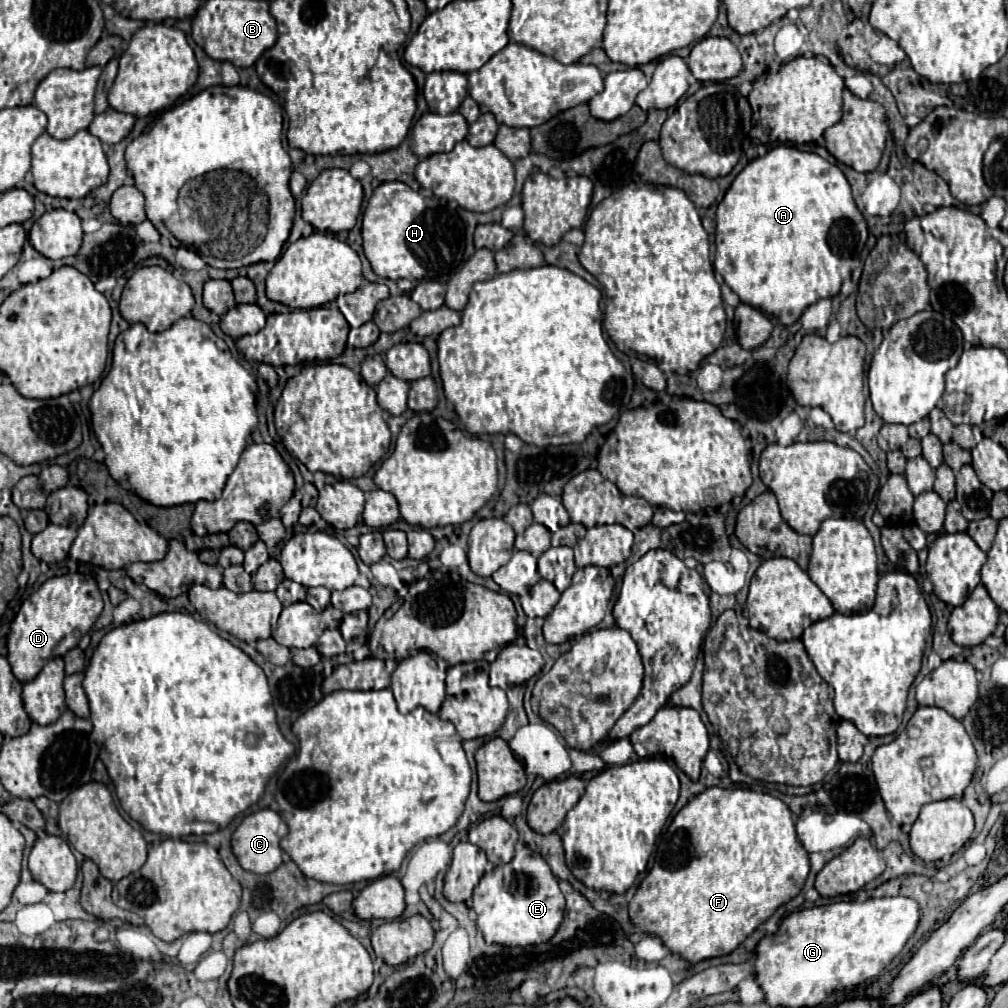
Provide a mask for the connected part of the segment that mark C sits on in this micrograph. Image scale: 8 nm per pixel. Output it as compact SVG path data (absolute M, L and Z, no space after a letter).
M260 809L242 819L238 829L232 833L232 851L238 859L238 863L252 873L270 873L282 863L282 849L280 839L286 837L286 823L280 819L280 815L272 809Z

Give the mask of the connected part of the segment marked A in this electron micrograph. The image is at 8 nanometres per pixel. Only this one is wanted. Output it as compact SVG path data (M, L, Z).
M780 144L772 151L768 151L764 157L758 157L754 161L750 161L740 173L738 177L734 179L734 183L730 185L730 189L726 191L724 199L720 201L720 205L717 205L716 211L716 229L715 229L715 245L713 255L713 266L716 273L722 275L724 283L740 297L742 303L748 303L752 305L754 309L758 309L760 313L764 315L770 315L774 319L778 319L782 325L792 325L796 321L796 317L802 315L802 311L806 307L810 307L812 303L820 301L820 299L832 299L836 297L841 291L842 284L846 279L852 279L852 273L855 270L855 260L848 257L854 257L858 255L862 249L864 249L864 243L868 239L868 229L866 229L866 219L862 217L862 213L858 211L854 199L852 199L852 193L850 193L850 185L844 177L844 173L836 167L836 165L830 165L826 159L822 159L820 155L816 153L804 153L796 149L794 146Z

